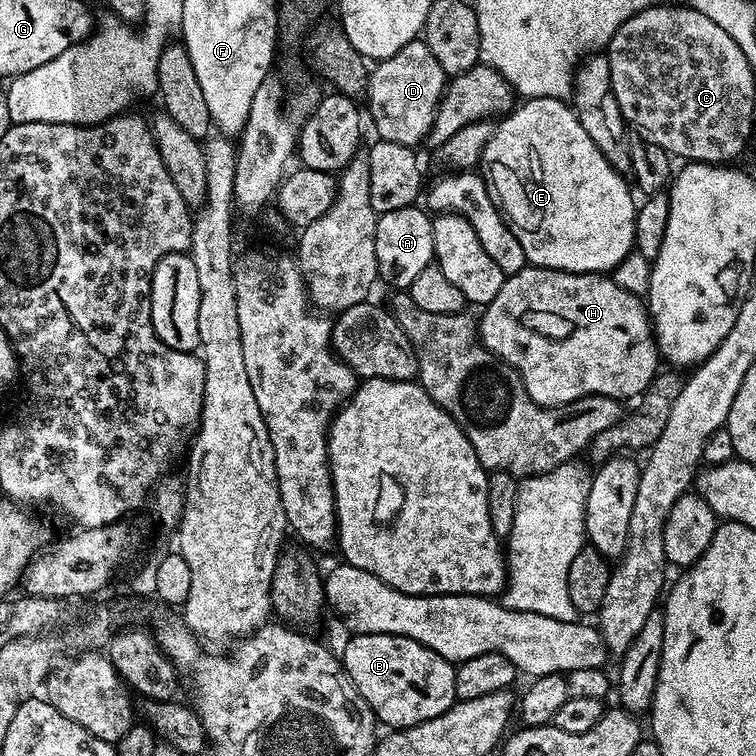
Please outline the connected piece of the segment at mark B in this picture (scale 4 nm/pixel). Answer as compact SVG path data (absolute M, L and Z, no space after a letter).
M390 633L353 635L342 651L342 663L345 674L352 679L358 694L372 707L377 721L381 725L389 724L389 729L409 728L430 718L438 718L456 703L456 668L454 664L434 650L420 645L410 638L395 636Z

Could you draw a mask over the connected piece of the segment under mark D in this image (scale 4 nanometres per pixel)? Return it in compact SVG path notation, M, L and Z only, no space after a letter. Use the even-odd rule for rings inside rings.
M422 38L406 42L398 54L379 61L368 77L366 112L372 115L376 136L381 140L416 146L428 135L436 117L436 107L444 95L446 73L436 55Z

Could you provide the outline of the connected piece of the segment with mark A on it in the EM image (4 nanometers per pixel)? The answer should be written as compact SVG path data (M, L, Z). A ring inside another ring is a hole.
M420 206L390 210L379 213L376 217L374 250L376 251L376 270L381 281L389 284L392 290L407 290L434 260L434 234L432 233L431 215L420 209Z

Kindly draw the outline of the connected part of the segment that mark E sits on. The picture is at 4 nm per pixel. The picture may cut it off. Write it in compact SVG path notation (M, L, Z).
M528 98L517 103L500 122L500 125L497 123L493 127L492 137L482 150L478 171L484 177L486 190L494 202L494 206L507 220L512 231L516 233L516 237L524 243L524 253L528 264L537 268L557 268L563 272L611 273L612 269L618 266L618 262L622 262L622 258L626 258L634 250L634 218L638 204L635 199L632 201L633 189L630 187L629 181L617 172L616 167L602 154L602 150L598 150L598 146L594 146L594 141L590 139L590 134L586 134L582 122L576 116L576 109L572 107L571 103L554 98Z

